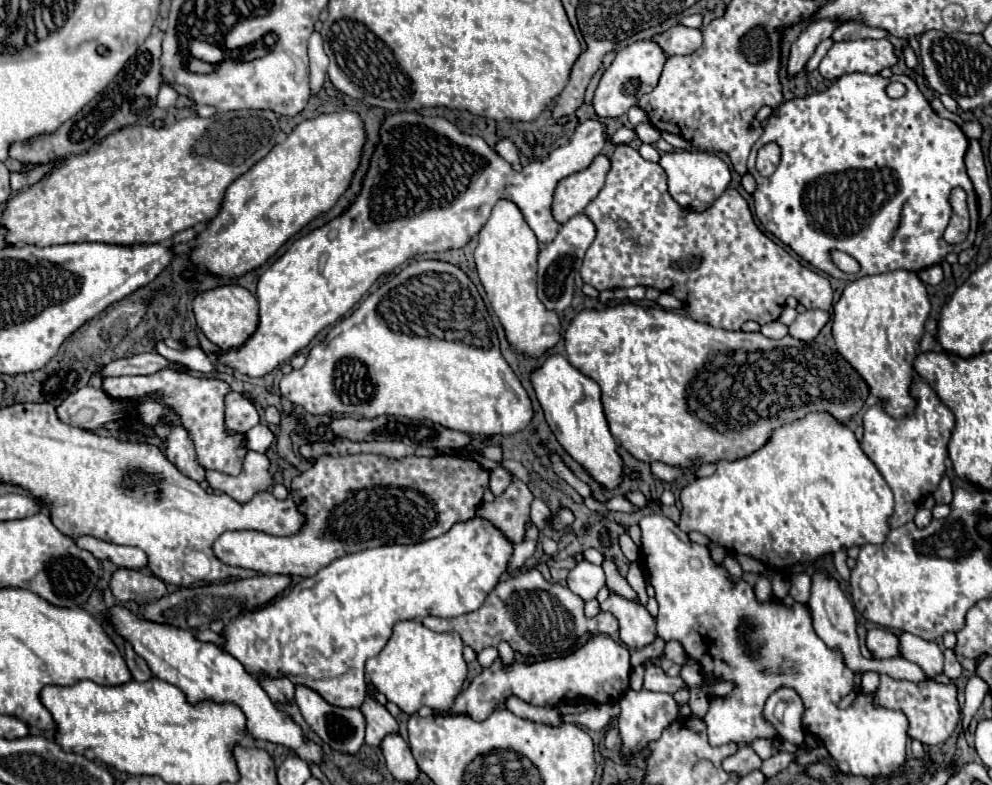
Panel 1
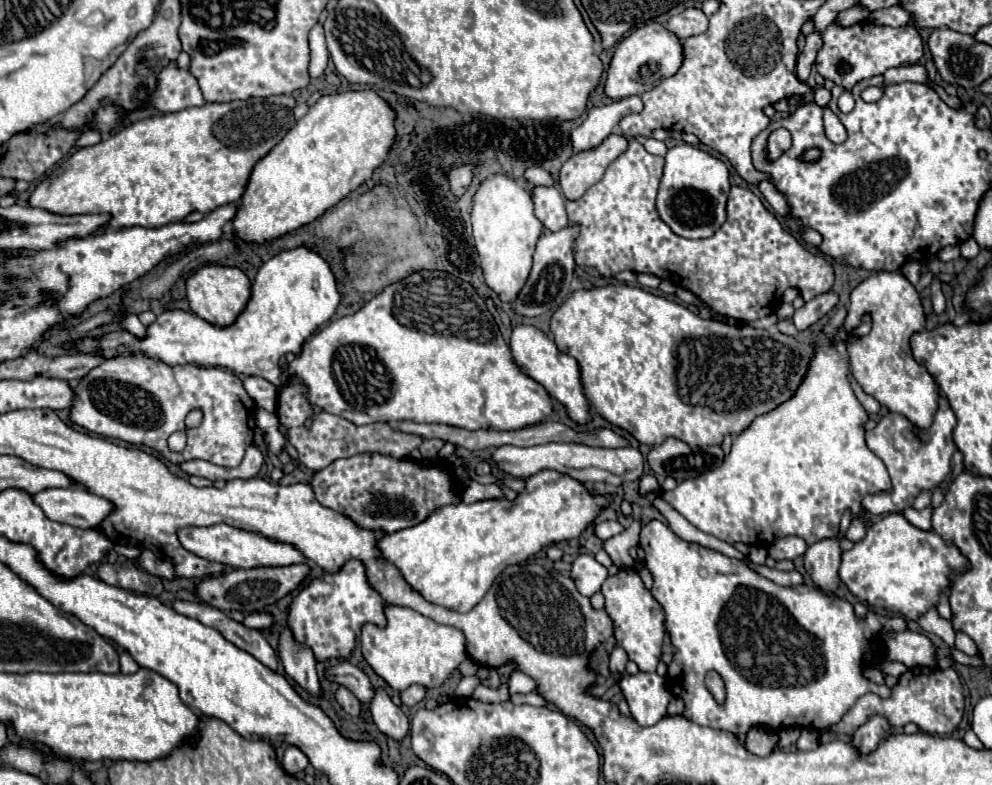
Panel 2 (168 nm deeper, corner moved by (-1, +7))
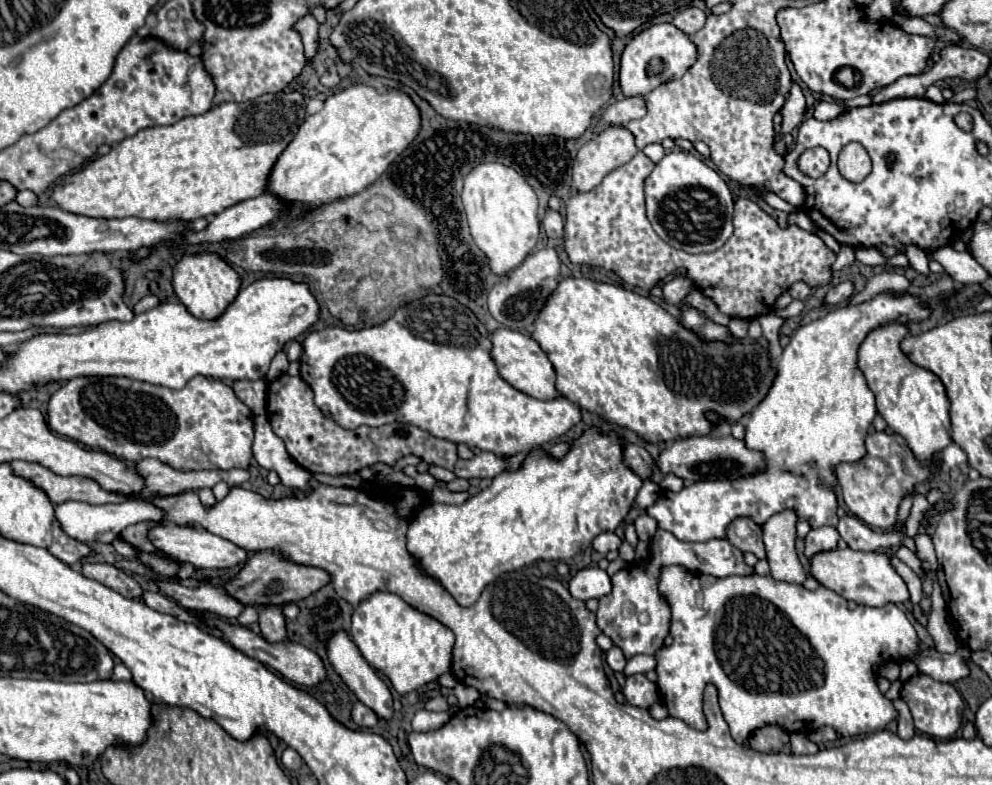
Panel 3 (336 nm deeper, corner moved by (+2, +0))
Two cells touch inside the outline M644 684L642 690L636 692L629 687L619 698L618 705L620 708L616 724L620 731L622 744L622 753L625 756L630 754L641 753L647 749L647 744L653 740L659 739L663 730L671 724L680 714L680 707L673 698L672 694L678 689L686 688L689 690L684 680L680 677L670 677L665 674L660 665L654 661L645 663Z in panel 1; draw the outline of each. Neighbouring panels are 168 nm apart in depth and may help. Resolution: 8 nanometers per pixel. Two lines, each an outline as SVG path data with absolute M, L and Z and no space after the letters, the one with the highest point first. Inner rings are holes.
M654 661L645 663L644 684L642 688L651 690L652 692L675 693L676 690L686 688L689 690L684 680L680 677L670 677L665 674L660 665Z
M631 687L627 688L623 697L619 698L618 705L621 712L616 720L623 742L622 753L625 756L641 753L647 749L649 742L659 739L663 730L678 718L681 708L677 704L672 693L652 692L646 688L636 692Z

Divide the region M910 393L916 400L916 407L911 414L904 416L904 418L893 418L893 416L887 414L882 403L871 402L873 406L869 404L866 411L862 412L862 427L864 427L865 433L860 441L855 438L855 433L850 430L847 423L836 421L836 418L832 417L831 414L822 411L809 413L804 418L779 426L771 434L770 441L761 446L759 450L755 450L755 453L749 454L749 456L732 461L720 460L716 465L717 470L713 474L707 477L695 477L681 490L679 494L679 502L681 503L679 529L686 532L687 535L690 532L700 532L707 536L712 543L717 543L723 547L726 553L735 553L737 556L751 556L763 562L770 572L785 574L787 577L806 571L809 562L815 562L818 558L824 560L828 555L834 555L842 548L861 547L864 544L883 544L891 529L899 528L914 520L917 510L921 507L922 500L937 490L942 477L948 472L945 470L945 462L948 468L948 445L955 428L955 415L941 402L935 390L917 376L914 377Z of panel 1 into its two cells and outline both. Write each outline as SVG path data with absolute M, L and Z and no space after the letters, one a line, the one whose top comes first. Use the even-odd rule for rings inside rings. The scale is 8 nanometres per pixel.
M914 377L910 390L916 400L915 410L904 418L893 418L887 414L882 403L871 402L862 412L864 434L860 446L865 455L875 464L894 495L894 511L889 517L891 529L899 528L914 520L922 500L932 495L942 477L947 474L948 445L955 428L955 415L941 402L935 390L919 377Z
M824 411L809 413L804 418L781 425L770 436L770 441L761 446L755 453L738 458L738 460L720 460L716 465L715 472L707 477L695 477L681 490L679 502L681 503L681 520L679 529L689 535L690 532L700 532L707 536L712 543L717 543L726 553L735 555L751 556L765 564L767 570L773 573L785 574L790 577L793 574L807 570L809 562L815 562L818 558L824 560L828 555L834 555L842 548L849 549L851 546L861 547L864 544L879 545L885 542L887 534L891 531L888 519L894 511L894 495L887 482L885 482L875 464L863 452L860 441L855 438L855 433L847 426L847 423L836 421L835 417Z

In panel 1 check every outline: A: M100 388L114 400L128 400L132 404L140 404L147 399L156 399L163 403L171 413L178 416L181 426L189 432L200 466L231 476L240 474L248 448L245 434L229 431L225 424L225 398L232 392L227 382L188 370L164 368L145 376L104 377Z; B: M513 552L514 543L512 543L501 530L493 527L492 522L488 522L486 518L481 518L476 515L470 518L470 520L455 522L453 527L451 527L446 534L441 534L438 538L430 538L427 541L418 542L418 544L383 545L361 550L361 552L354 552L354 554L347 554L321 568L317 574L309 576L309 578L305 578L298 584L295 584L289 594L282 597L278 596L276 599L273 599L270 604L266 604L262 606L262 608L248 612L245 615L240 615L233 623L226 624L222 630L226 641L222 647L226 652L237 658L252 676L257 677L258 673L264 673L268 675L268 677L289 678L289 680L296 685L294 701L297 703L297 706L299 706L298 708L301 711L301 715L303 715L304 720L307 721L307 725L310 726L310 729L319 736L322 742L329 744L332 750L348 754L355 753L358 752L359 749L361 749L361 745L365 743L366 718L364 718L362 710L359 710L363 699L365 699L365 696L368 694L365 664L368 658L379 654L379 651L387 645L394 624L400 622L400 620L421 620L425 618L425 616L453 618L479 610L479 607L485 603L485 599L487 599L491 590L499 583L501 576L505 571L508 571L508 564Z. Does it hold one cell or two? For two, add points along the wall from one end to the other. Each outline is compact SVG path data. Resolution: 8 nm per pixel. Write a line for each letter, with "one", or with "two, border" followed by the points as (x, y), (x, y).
A: one
B: two, border (296, 685), (301, 684), (311, 687), (332, 705), (358, 708)

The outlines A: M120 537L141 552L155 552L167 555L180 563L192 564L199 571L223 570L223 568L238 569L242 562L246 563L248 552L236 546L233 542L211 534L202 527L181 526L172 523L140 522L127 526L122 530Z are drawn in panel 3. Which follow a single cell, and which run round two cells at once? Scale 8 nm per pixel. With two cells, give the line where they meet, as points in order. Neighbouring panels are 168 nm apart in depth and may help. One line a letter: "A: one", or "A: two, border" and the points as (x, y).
A: two, border (158, 524), (153, 525), (146, 532), (146, 537), (164, 554)

